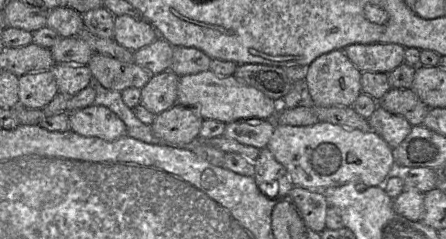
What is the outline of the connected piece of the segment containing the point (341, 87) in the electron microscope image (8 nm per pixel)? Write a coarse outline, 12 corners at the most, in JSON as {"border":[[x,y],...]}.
{"border":[[343,50],[317,57],[305,82],[309,101],[352,106],[362,72]]}

